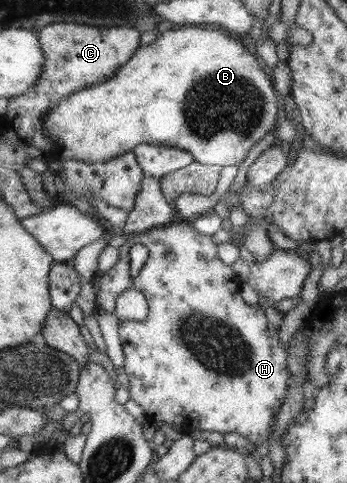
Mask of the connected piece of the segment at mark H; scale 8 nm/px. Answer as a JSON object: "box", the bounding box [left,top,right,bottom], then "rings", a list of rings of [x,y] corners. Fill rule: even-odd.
{"box":[92,221,291,445],"rings":[[[175,221],[169,225],[163,225],[159,228],[149,229],[143,232],[137,232],[129,235],[127,241],[118,247],[119,259],[117,263],[108,271],[95,273],[92,282],[100,283],[99,293],[97,295],[97,304],[110,314],[114,313],[116,309],[116,300],[121,293],[127,289],[136,289],[141,291],[147,299],[149,316],[146,321],[121,320],[119,321],[119,336],[121,340],[121,347],[125,353],[125,362],[123,369],[129,378],[129,393],[130,399],[133,399],[145,411],[147,421],[158,424],[171,424],[176,427],[193,426],[194,430],[203,429],[210,432],[219,432],[228,434],[229,432],[241,434],[244,438],[248,438],[251,443],[256,445],[268,445],[267,438],[272,434],[275,428],[275,418],[277,413],[287,397],[287,387],[291,381],[291,372],[287,370],[288,364],[288,347],[279,342],[280,327],[272,325],[267,320],[264,310],[259,306],[247,305],[242,299],[239,286],[241,279],[231,269],[230,265],[225,264],[219,255],[217,255],[217,244],[213,241],[211,235],[203,235],[195,229],[194,225],[189,225],[187,221]],[[133,245],[145,245],[147,247],[147,261],[145,265],[132,274],[129,263],[129,249]]]}

